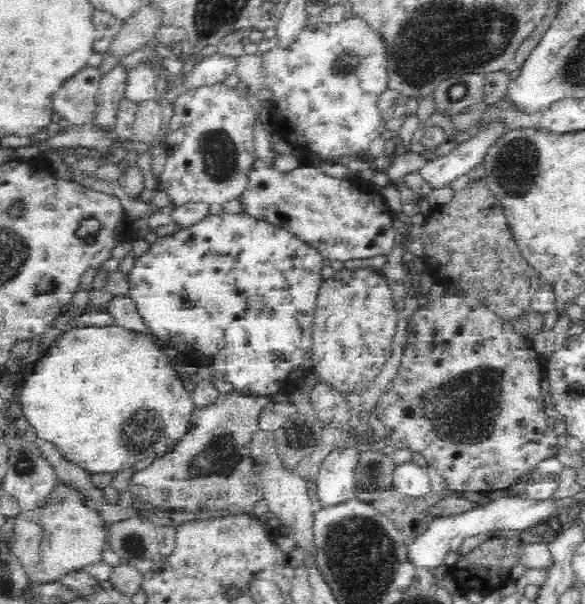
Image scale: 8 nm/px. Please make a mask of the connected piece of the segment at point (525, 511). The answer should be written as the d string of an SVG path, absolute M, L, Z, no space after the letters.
M501 497L487 505L477 506L465 513L450 516L437 516L429 523L425 533L417 536L409 545L409 557L413 564L435 568L443 564L443 558L451 551L457 551L467 537L475 537L483 532L491 534L498 529L513 529L518 533L529 531L532 526L545 521L553 521L556 513L555 498L547 500L522 499L519 497Z

